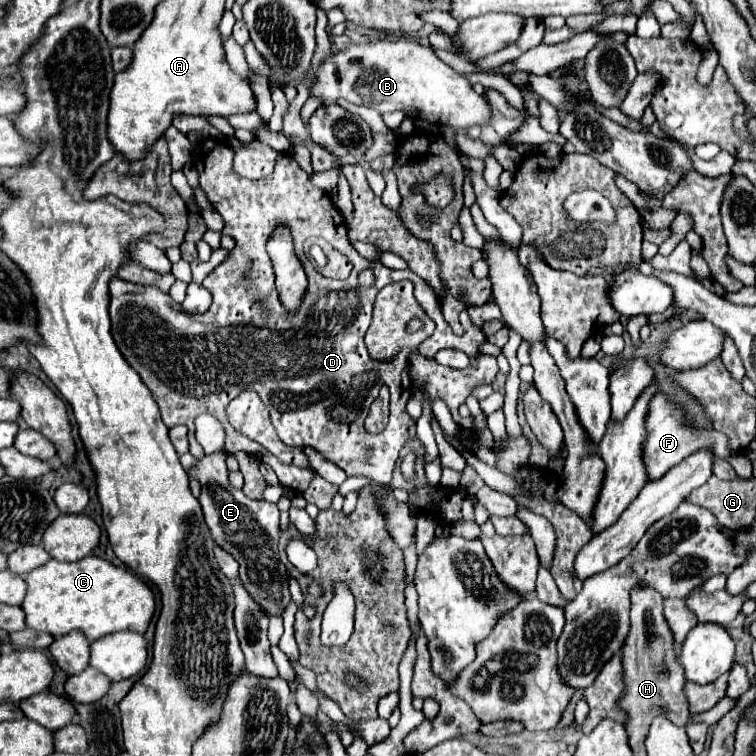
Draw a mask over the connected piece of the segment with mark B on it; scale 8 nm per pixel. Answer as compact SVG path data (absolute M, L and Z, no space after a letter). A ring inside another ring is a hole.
M380 40L370 44L348 44L346 50L340 50L334 54L332 60L326 60L318 72L316 72L316 84L310 92L310 96L322 98L326 102L336 102L340 98L378 110L380 114L400 110L408 114L410 118L422 118L430 124L446 124L454 128L470 128L470 126L486 126L492 118L492 110L488 104L486 94L474 92L468 78L452 70L448 64L444 64L432 48L422 46L418 42L410 40Z

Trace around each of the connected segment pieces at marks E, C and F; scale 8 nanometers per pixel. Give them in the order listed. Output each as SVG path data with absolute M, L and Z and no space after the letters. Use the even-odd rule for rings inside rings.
M224 454L204 456L190 468L190 476L196 478L202 486L198 500L202 504L204 520L212 532L214 542L222 550L232 554L234 560L240 564L240 582L248 590L248 594L260 604L262 612L268 618L282 616L284 608L290 602L290 580L262 580L266 576L286 574L286 566L280 562L278 556L278 506L246 498L240 490L230 486L226 470L228 468Z
M86 556L72 564L50 560L30 572L26 584L28 594L22 608L26 612L28 628L50 632L54 638L76 628L80 628L92 642L120 630L144 634L156 610L156 596L142 578L98 556Z
M656 394L656 396L648 402L646 432L648 432L648 436L646 436L644 444L642 444L642 460L644 460L646 474L648 474L648 480L650 480L650 482L662 478L670 468L678 466L686 456L690 456L690 454L692 454L694 450L698 450L698 448L712 448L712 452L715 452L714 455L728 461L739 477L748 479L752 475L751 461L746 457L744 452L735 452L728 448L728 438L726 435L720 435L720 432L712 428L694 432L692 428L684 426L682 410L676 408L666 394Z

